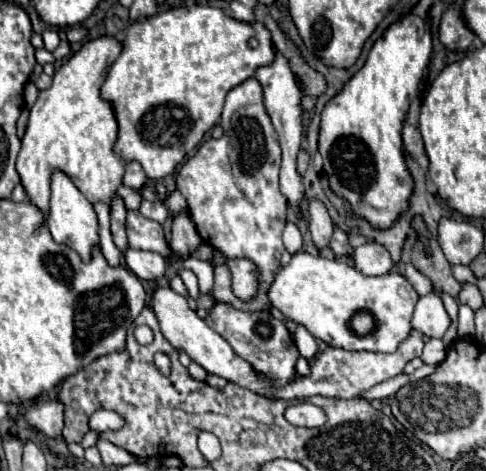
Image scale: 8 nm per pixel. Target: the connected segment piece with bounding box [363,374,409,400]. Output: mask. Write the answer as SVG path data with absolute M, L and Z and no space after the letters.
M399 374L399 376L395 376L395 378L391 378L391 380L387 380L387 382L383 382L383 384L377 384L375 388L367 390L367 392L363 394L363 398L367 398L367 400L373 400L373 398L383 400L383 398L393 396L393 394L395 394L401 386L405 386L405 384L409 384L407 374Z

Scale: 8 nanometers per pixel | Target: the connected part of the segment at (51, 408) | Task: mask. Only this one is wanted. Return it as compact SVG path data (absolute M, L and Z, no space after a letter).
M37 400L25 408L25 422L41 430L49 438L61 436L63 430L63 404L53 400Z

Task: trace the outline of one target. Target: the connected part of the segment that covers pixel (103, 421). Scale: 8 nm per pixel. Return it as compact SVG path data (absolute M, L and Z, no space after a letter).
M97 410L93 416L91 416L91 420L89 420L89 426L91 426L91 430L97 430L97 432L105 432L105 430L115 430L115 428L119 428L123 424L123 418L117 414L117 412L113 412L113 410Z

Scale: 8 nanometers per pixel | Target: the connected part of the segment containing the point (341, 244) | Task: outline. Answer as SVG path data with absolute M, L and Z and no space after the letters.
M335 228L335 234L331 236L331 242L329 242L329 248L337 254L337 256L343 256L343 254L351 254L353 248L349 246L347 242L347 234L339 228Z

